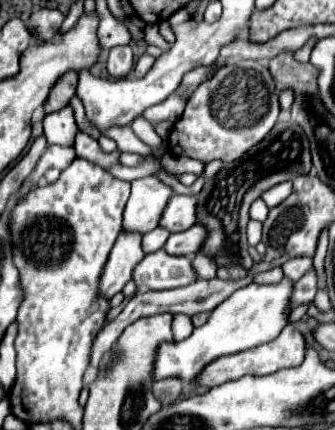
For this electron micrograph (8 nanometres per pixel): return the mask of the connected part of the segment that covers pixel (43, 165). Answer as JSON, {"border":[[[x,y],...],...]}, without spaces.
{"border":[[[48,145],[46,147],[46,151],[44,151],[44,155],[40,157],[40,161],[38,161],[38,165],[36,165],[36,169],[32,171],[32,175],[30,175],[30,187],[26,187],[26,185],[22,185],[22,189],[20,189],[20,195],[24,195],[24,193],[28,193],[42,177],[44,177],[44,173],[48,171],[48,169],[60,169],[60,171],[64,171],[64,169],[68,169],[70,165],[72,165],[72,161],[76,159],[76,149],[74,149],[74,145],[72,147],[62,147],[62,145]]]}

